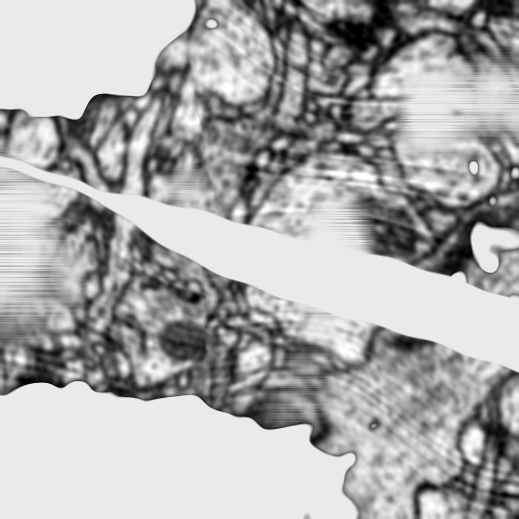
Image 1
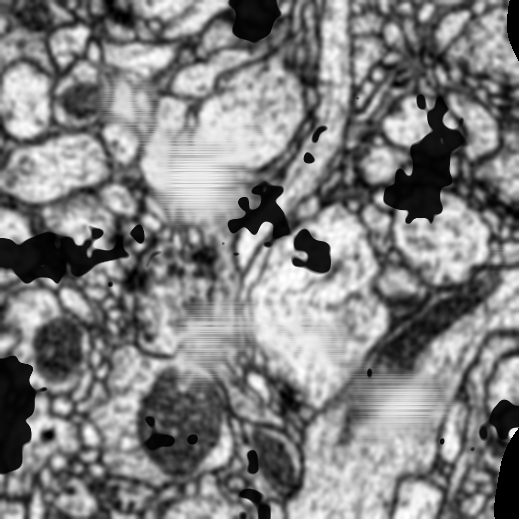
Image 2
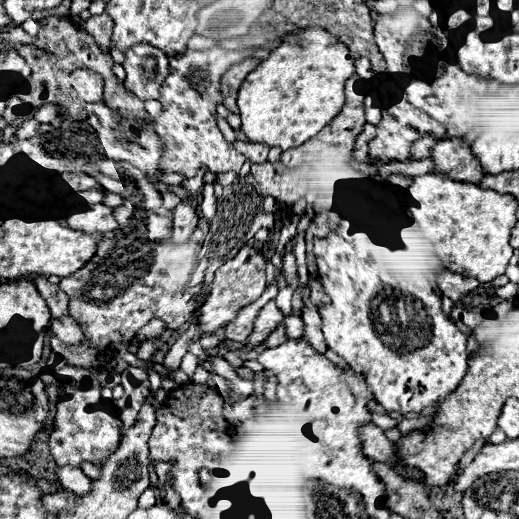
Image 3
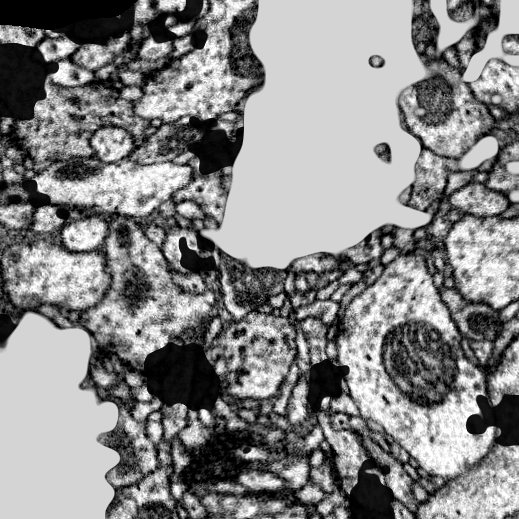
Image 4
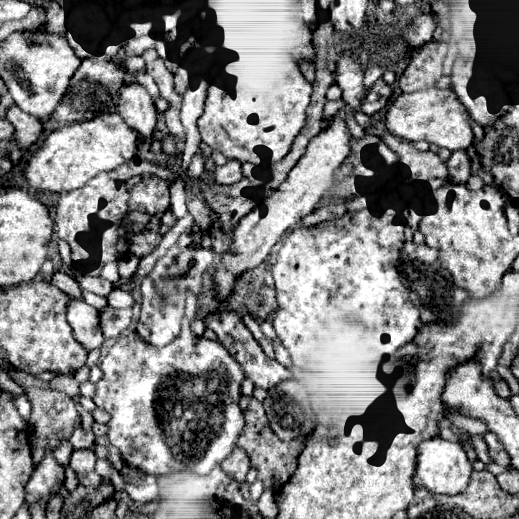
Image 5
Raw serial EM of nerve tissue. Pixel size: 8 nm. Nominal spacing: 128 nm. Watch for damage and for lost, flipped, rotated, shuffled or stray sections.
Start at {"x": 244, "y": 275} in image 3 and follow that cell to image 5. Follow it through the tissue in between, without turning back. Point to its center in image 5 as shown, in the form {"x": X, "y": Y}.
{"x": 165, "y": 291}

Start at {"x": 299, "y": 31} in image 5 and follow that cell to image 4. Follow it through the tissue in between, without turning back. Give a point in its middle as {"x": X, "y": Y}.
{"x": 122, "y": 187}

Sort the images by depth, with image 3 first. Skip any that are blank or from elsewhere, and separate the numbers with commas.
3, 4, 1, 2, 5

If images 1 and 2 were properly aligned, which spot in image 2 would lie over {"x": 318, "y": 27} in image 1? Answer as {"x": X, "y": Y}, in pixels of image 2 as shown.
{"x": 360, "y": 51}

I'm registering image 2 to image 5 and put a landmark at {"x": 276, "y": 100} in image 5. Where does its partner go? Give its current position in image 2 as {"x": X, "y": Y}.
{"x": 262, "y": 112}

